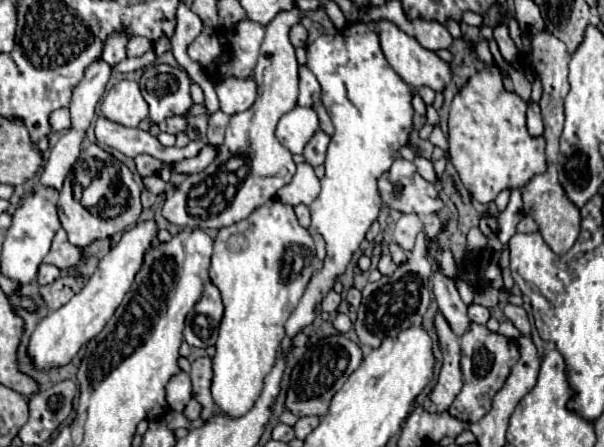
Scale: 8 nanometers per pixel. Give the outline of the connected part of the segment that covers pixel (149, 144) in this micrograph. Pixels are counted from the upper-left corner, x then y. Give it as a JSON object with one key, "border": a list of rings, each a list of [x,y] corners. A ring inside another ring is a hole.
{"border":[[[97,117],[95,121],[95,137],[99,143],[109,145],[113,149],[119,149],[121,153],[129,157],[137,157],[141,153],[147,153],[159,161],[165,163],[177,163],[187,157],[195,157],[199,149],[205,145],[203,141],[191,141],[187,147],[163,147],[153,135],[141,129],[123,127],[119,123],[113,123],[105,117]]]}

